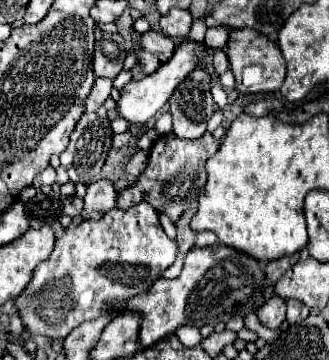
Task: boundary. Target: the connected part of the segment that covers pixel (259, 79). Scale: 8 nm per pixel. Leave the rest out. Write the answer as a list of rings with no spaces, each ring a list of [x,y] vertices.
[[[249,29],[231,31],[225,53],[229,59],[229,69],[235,75],[235,87],[241,93],[255,94],[279,91],[287,69],[285,69],[285,59],[281,55],[281,49],[269,37],[265,37],[257,31],[249,31]]]

